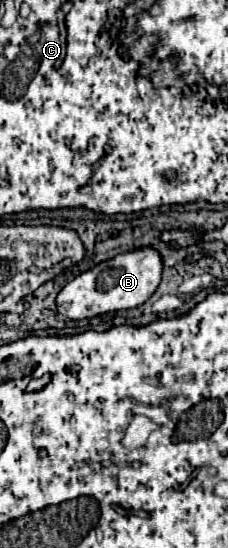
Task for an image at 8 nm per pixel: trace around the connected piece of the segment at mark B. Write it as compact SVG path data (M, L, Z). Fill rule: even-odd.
M140 247L134 251L120 253L108 261L94 265L92 269L74 277L66 287L58 293L56 305L58 313L68 319L88 319L94 315L102 315L108 311L132 309L150 299L156 291L162 275L162 257L154 247Z

